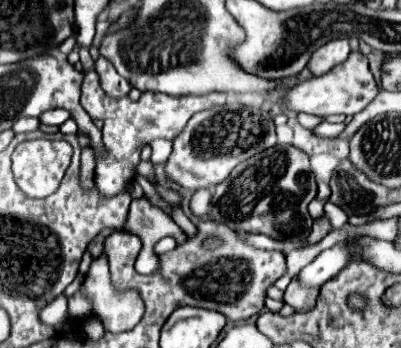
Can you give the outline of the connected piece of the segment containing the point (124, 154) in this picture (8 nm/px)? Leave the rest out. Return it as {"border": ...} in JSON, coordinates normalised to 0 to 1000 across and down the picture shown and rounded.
{"border":[[[219,201],[204,236],[204,305],[209,316],[234,339],[254,345],[254,391],[259,391],[259,420],[269,425],[269,443],[259,454],[239,448],[239,540],[259,563],[284,563],[294,552],[309,552],[324,540],[324,523],[339,494],[339,471],[349,466],[349,431],[374,414],[384,397],[414,391],[419,402],[434,402],[464,351],[479,339],[479,328],[499,316],[519,316],[529,305],[549,305],[564,293],[564,270],[549,264],[524,264],[509,276],[419,276],[419,270],[394,270],[394,264],[359,264],[349,287],[329,293],[319,276],[284,287],[259,270],[249,253],[249,230],[239,201]]]}

